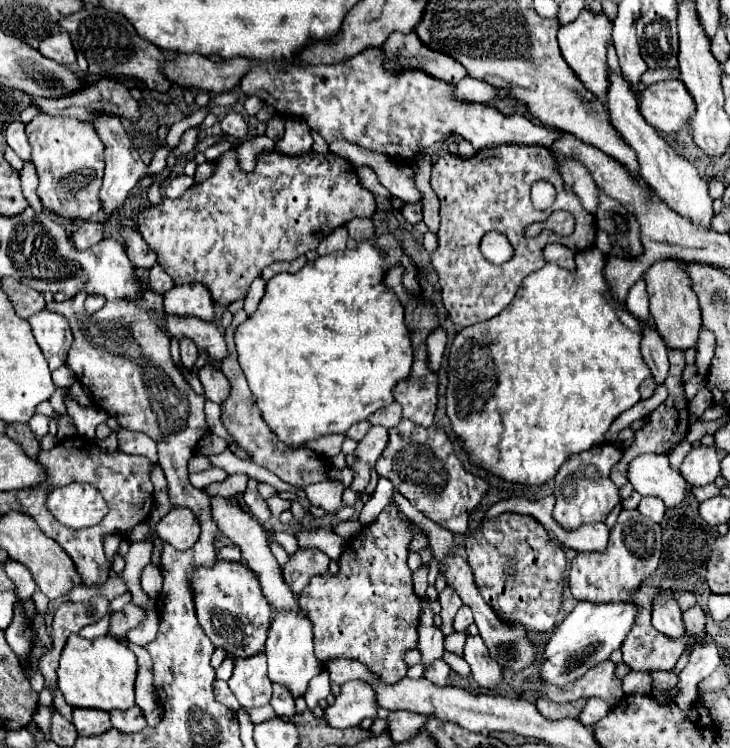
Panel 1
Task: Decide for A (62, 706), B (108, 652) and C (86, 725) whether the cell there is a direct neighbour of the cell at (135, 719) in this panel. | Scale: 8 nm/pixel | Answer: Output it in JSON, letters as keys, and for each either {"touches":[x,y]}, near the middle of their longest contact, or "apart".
{"A":"apart","B":{"touches":[121,710]},"C":{"touches":[110,720]}}

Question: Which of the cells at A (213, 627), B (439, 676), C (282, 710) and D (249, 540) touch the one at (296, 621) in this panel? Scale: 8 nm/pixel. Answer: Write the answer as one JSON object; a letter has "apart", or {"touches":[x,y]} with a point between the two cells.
{"A":{"touches":[268,630]},"B":"apart","C":{"touches":[285,687]},"D":{"touches":[286,610]}}

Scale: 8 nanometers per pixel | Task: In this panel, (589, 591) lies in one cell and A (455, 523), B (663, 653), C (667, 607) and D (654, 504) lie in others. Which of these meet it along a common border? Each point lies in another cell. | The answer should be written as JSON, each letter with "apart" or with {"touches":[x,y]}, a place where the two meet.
{"A":"apart","B":{"touches":[634,590]},"C":"apart","D":{"touches":[647,516]}}

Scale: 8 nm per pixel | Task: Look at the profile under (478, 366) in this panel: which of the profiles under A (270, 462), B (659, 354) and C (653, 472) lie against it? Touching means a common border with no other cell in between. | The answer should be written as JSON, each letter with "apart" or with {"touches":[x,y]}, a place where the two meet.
{"A":"apart","B":{"touches":[641,352]},"C":"apart"}

